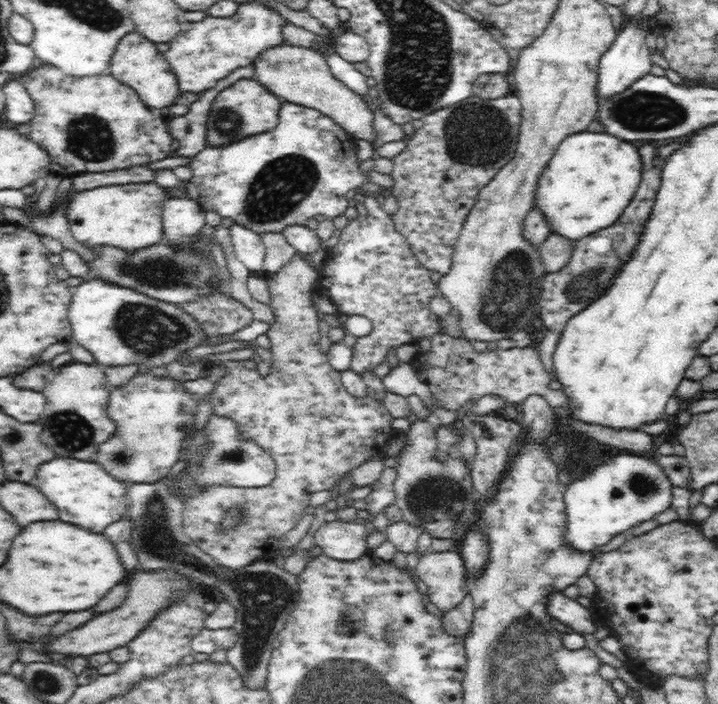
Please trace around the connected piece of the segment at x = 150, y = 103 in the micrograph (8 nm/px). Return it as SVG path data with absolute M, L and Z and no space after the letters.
M131 32L120 39L110 62L110 74L125 86L137 93L146 107L152 110L166 110L174 105L181 92L176 75L172 72L170 63L162 52L158 51L156 43L148 40L138 32Z

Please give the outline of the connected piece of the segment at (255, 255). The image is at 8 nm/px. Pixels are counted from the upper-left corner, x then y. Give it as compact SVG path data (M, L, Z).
M234 222L229 227L229 233L234 256L251 272L263 270L265 245L262 243L261 234Z

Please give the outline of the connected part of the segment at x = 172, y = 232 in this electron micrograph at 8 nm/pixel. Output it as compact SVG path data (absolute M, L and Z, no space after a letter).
M186 196L171 197L162 206L164 238L175 244L188 244L189 236L207 228L205 210Z

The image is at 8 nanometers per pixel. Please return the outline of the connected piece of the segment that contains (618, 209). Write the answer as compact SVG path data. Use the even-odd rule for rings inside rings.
M580 132L562 141L540 178L540 189L536 190L534 208L544 213L550 225L550 232L578 241L612 226L620 218L624 208L632 202L642 182L642 158L638 152L640 151L637 144L598 132Z

